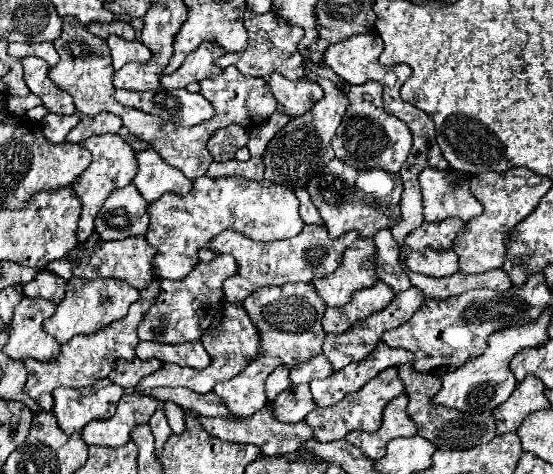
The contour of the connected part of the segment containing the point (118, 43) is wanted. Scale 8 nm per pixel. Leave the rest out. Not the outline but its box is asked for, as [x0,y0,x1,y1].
[106,36,152,70]

